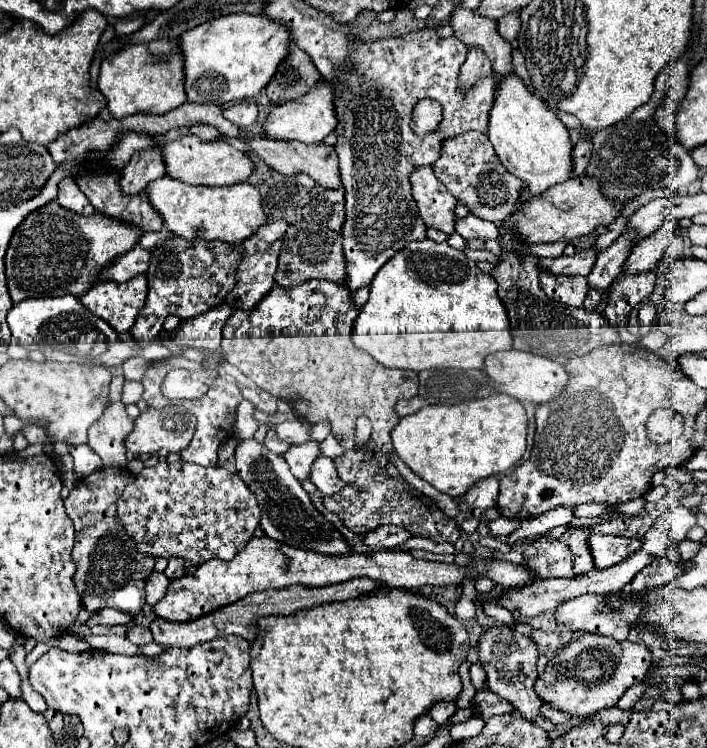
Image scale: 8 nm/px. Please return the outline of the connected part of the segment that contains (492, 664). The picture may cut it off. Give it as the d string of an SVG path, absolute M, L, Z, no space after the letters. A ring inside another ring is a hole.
M493 626L487 628L477 642L477 654L479 654L479 664L483 666L485 674L487 674L487 686L491 686L491 690L495 694L499 694L501 698L507 698L519 712L523 718L533 720L537 726L541 726L543 730L553 730L555 724L545 718L541 714L541 700L537 698L535 690L533 690L533 682L537 678L537 658L539 658L539 650L537 644L533 642L531 636L523 636L519 634L515 628L509 626Z

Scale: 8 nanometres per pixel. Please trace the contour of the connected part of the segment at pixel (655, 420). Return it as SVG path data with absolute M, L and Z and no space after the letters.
M655 410L647 420L649 440L655 444L667 444L683 434L683 417L675 410Z

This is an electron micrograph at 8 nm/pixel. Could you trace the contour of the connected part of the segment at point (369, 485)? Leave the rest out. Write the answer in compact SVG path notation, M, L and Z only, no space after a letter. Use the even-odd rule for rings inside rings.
M311 280L303 282L303 286L293 288L273 286L267 298L263 298L251 312L239 310L225 322L221 350L227 362L237 366L259 388L267 390L277 398L291 400L289 404L293 406L293 410L297 410L301 418L305 418L311 424L329 420L333 426L333 434L345 436L341 444L347 448L347 452L343 458L335 460L339 476L345 482L345 488L339 494L325 496L325 506L331 512L335 512L347 524L347 528L351 528L357 534L365 534L377 530L383 524L397 524L405 526L413 536L425 536L433 542L457 542L461 530L455 518L449 518L443 510L437 508L437 504L431 498L423 496L413 486L409 486L391 462L385 462L383 466L383 460L387 460L385 454L393 450L391 430L399 422L397 414L393 412L393 406L397 400L417 396L417 372L385 368L379 362L375 362L369 354L355 350L349 338L355 314L359 314L359 308L351 302L351 292L343 290L341 284ZM357 416L367 416L369 420L373 420L371 442L365 448L355 448L353 442Z

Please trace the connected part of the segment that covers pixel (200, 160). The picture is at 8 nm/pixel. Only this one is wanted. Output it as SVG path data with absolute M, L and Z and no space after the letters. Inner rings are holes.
M183 136L171 144L165 146L165 158L167 158L167 174L175 176L177 180L183 180L187 184L239 184L245 182L253 172L255 164L249 158L249 154L235 150L231 144L225 142L203 142L195 136Z

